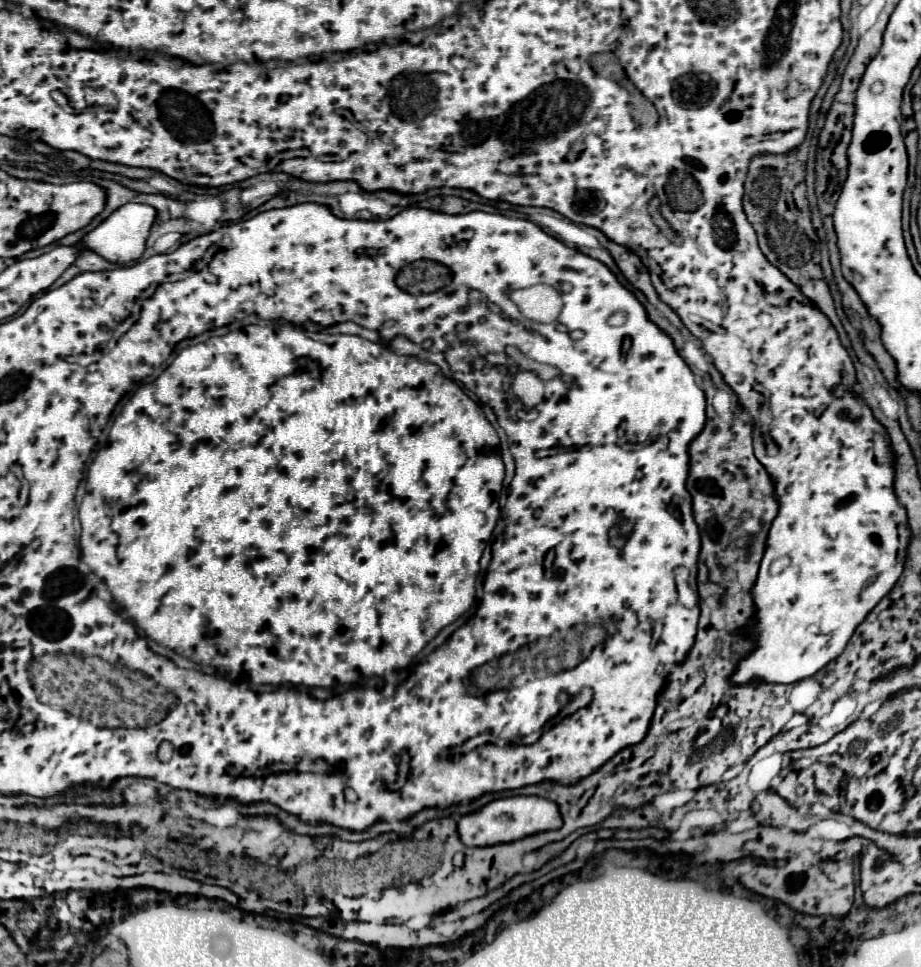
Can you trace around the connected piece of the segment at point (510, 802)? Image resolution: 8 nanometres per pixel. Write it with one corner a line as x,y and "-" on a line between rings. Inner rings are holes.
509,796
497,798
479,808
477,812
463,814
457,818
457,834
465,846
491,846
501,842
519,840
523,836
553,830
561,826
561,816
557,812
557,804
537,796

